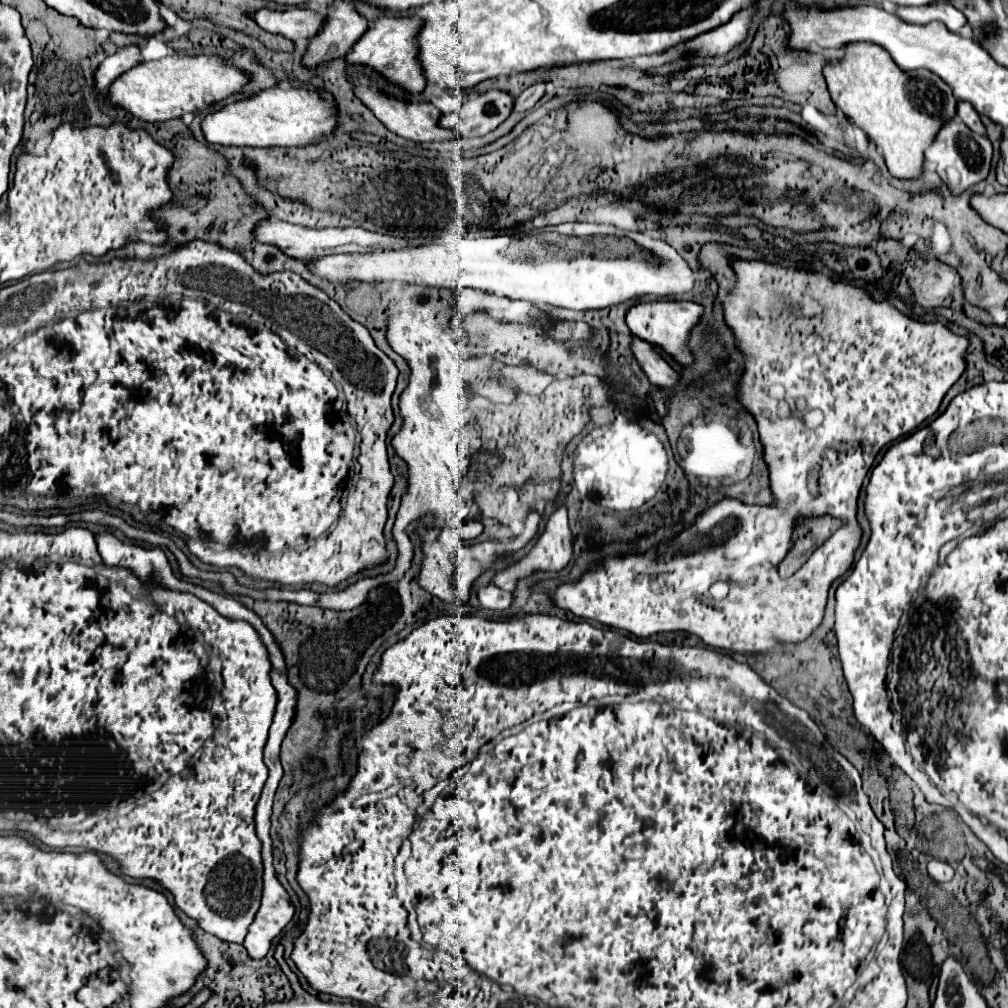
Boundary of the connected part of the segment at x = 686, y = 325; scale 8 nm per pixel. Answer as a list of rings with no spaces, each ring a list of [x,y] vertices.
[[[665,300],[643,302],[643,304],[633,306],[627,312],[627,324],[637,338],[665,350],[671,358],[675,358],[681,366],[687,368],[687,366],[693,366],[693,362],[695,362],[695,354],[689,348],[691,330],[697,326],[697,322],[701,322],[703,312],[705,312],[705,308],[695,302],[673,302],[673,300],[671,302],[665,302]]]

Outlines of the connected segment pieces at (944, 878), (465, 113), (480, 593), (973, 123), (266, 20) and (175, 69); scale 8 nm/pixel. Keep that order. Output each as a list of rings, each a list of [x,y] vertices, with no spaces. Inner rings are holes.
[[[931,860],[929,862],[929,876],[935,882],[949,882],[955,876],[955,870],[947,864],[947,862],[939,862],[939,860]]]
[[[491,90],[479,94],[473,100],[461,102],[461,108],[453,114],[441,116],[443,128],[455,130],[461,138],[475,138],[493,132],[513,108],[513,98],[507,92]]]
[[[479,586],[475,590],[479,602],[489,610],[509,610],[513,604],[513,594],[497,586]]]
[[[959,102],[959,104],[957,104],[957,116],[959,116],[973,132],[977,132],[977,134],[981,134],[981,136],[987,136],[987,130],[985,130],[985,126],[983,126],[977,110],[975,110],[969,102]]]
[[[291,8],[291,10],[283,10],[283,12],[275,12],[275,10],[259,10],[253,14],[253,20],[267,32],[275,32],[281,34],[293,42],[305,38],[311,40],[313,36],[317,36],[317,32],[321,32],[323,24],[325,24],[325,16],[307,10],[307,8]]]
[[[165,56],[161,60],[149,60],[133,66],[129,72],[123,72],[107,90],[107,102],[131,112],[135,118],[145,122],[165,122],[171,118],[179,118],[185,112],[195,112],[197,108],[205,110],[209,104],[219,102],[231,94],[235,94],[247,82],[245,74],[237,68],[225,66],[223,58],[215,56]]]

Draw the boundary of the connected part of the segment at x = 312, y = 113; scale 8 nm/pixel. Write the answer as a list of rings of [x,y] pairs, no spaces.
[[[269,88],[249,98],[225,104],[215,112],[201,114],[201,130],[209,144],[219,146],[251,146],[251,148],[271,148],[271,146],[305,146],[331,134],[337,126],[337,116],[333,110],[333,98],[327,94],[317,94],[309,90],[281,90]]]

